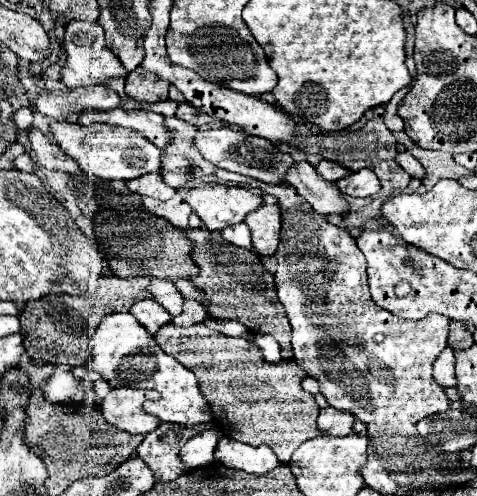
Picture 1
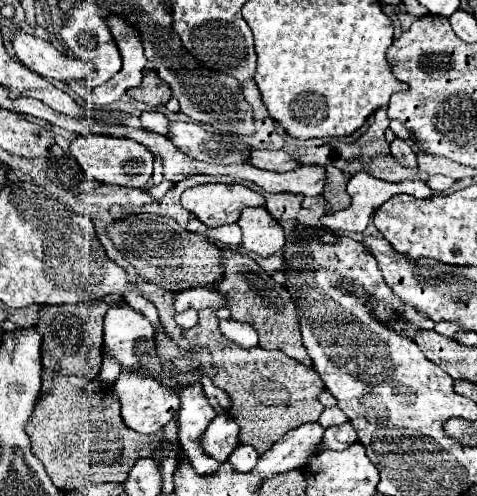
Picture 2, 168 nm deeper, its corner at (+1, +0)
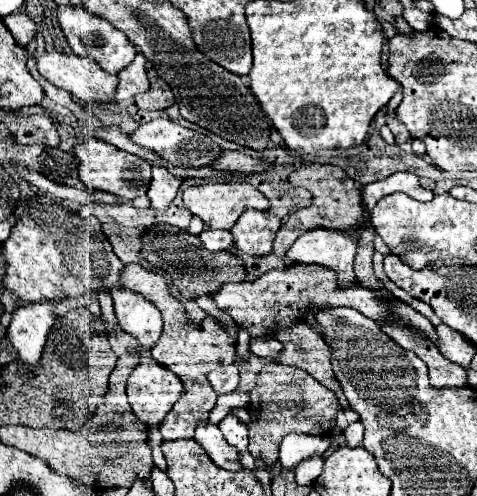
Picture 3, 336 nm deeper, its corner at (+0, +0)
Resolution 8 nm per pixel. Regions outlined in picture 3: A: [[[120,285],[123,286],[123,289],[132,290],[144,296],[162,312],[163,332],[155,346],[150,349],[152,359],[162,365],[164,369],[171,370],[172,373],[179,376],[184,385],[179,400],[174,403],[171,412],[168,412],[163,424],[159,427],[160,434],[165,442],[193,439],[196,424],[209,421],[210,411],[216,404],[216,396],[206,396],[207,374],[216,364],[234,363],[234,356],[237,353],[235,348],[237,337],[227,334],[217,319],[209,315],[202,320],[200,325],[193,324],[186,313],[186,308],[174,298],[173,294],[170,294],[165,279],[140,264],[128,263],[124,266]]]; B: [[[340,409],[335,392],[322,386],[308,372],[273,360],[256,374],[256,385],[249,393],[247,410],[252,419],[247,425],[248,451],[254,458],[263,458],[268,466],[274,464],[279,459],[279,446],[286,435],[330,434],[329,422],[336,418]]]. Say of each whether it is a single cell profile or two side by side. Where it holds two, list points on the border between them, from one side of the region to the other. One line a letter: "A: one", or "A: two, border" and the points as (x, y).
A: one
B: one

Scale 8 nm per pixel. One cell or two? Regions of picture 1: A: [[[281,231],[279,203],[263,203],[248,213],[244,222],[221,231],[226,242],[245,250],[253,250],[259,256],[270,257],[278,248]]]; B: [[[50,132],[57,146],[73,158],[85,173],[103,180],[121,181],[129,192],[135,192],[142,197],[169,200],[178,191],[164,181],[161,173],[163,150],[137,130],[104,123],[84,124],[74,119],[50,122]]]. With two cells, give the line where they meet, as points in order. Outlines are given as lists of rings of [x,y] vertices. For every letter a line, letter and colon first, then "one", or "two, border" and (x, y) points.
A: two, border (244, 222), (250, 230), (253, 249)
B: two, border (160, 171), (149, 171), (129, 179), (124, 184)

